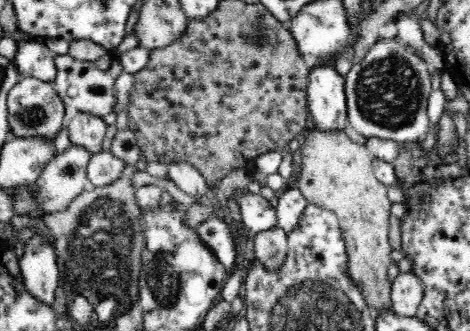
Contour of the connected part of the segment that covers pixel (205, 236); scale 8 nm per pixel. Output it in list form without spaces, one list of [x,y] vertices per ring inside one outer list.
[[[212,216],[195,228],[202,243],[215,255],[217,261],[226,268],[232,268],[236,261],[236,243],[224,220]]]

